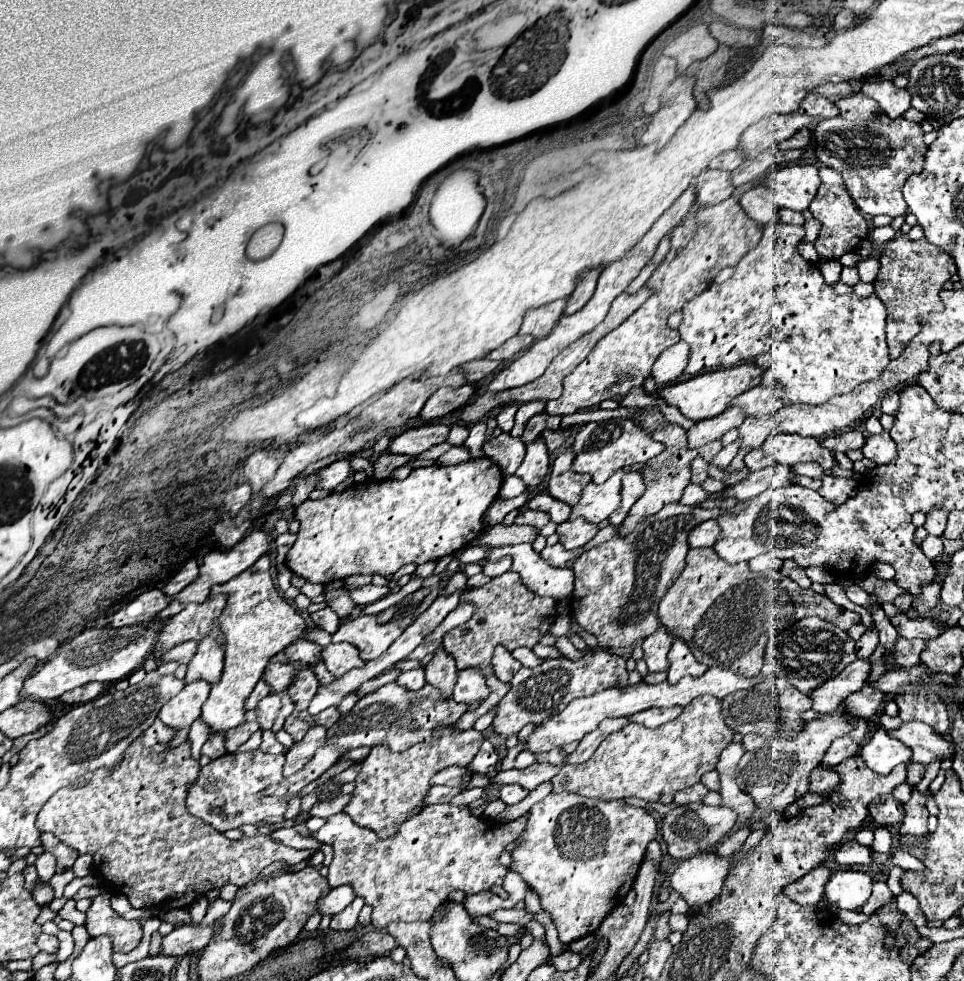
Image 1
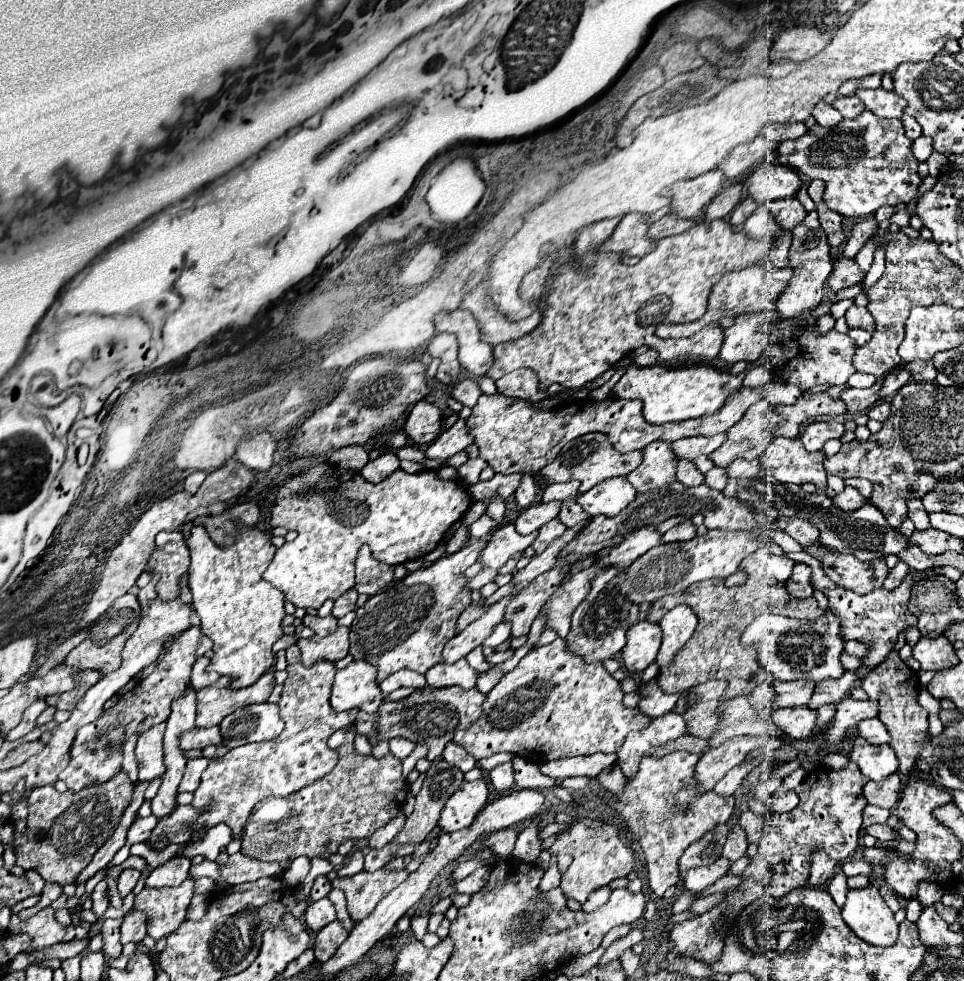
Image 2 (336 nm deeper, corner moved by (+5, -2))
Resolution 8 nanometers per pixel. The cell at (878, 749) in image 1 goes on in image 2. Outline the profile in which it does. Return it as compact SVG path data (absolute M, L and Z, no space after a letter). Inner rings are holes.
M864 738L854 740L850 760L858 764L858 768L868 780L884 780L898 770L898 758L890 744L874 746L868 744Z

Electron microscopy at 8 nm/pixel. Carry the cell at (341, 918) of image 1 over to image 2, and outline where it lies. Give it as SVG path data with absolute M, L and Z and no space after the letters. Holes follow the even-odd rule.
M340 920L330 922L328 926L324 926L318 934L316 934L316 944L314 944L314 952L316 952L316 960L326 962L338 948L340 944L348 938L348 930L342 926Z

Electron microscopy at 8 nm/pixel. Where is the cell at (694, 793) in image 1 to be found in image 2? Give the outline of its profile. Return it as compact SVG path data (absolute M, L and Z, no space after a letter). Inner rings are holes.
M742 764L742 766L736 766L736 768L732 768L714 788L712 788L712 792L716 792L718 796L732 796L734 792L736 792L736 788L740 786L740 782L742 782L742 778L752 770L754 766L752 764Z

